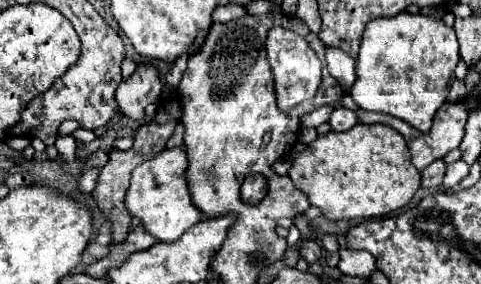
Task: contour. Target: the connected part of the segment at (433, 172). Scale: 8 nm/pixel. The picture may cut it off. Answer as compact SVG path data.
M442 159L434 161L432 165L428 165L422 171L422 187L426 187L426 189L440 187L442 185L442 179L444 179L444 173L446 173L446 163Z

